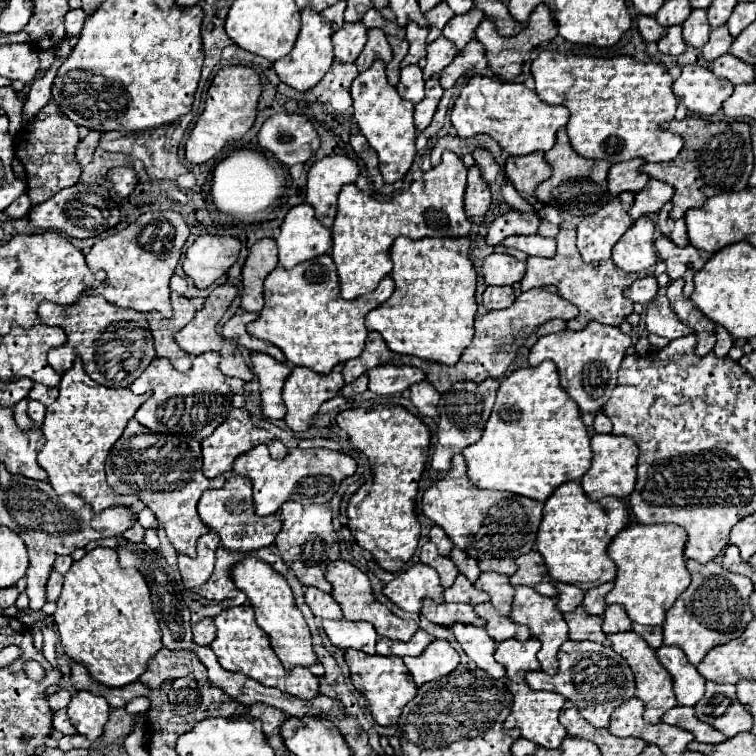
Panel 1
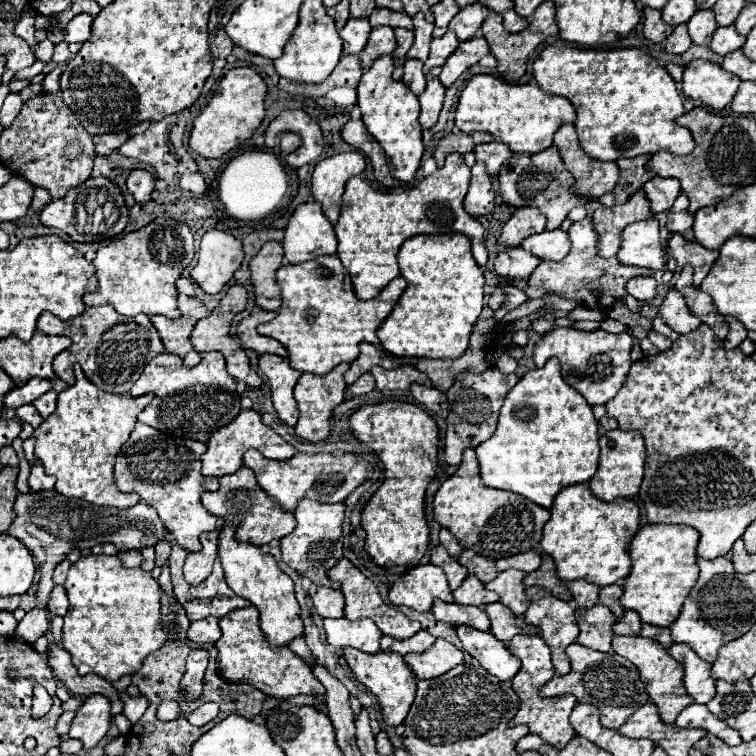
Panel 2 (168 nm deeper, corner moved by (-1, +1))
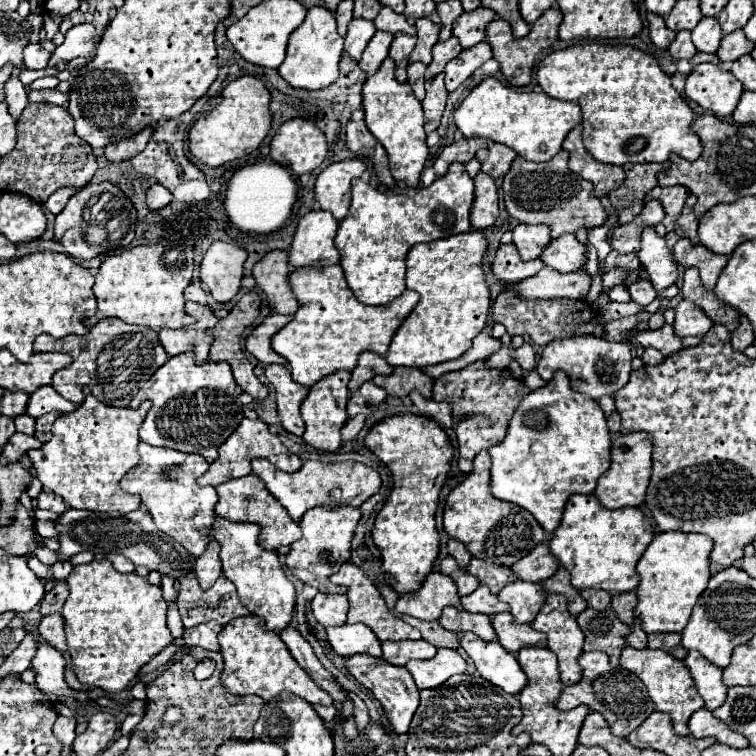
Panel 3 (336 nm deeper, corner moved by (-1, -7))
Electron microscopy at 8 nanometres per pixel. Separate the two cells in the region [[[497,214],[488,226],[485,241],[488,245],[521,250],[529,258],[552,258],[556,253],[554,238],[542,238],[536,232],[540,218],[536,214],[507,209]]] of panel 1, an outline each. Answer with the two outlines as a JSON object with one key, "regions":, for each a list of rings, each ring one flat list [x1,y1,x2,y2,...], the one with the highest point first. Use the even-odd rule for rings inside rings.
{"regions":[[[507,209,497,214,495,220,488,226,485,241,488,245,495,247,504,238,515,235,535,235,539,229,540,218,536,214,518,212,518,210]],[[515,235,504,238,500,244,501,248,514,248,521,250,529,258,552,258,556,253,556,243,554,238,542,238,535,235]]]}

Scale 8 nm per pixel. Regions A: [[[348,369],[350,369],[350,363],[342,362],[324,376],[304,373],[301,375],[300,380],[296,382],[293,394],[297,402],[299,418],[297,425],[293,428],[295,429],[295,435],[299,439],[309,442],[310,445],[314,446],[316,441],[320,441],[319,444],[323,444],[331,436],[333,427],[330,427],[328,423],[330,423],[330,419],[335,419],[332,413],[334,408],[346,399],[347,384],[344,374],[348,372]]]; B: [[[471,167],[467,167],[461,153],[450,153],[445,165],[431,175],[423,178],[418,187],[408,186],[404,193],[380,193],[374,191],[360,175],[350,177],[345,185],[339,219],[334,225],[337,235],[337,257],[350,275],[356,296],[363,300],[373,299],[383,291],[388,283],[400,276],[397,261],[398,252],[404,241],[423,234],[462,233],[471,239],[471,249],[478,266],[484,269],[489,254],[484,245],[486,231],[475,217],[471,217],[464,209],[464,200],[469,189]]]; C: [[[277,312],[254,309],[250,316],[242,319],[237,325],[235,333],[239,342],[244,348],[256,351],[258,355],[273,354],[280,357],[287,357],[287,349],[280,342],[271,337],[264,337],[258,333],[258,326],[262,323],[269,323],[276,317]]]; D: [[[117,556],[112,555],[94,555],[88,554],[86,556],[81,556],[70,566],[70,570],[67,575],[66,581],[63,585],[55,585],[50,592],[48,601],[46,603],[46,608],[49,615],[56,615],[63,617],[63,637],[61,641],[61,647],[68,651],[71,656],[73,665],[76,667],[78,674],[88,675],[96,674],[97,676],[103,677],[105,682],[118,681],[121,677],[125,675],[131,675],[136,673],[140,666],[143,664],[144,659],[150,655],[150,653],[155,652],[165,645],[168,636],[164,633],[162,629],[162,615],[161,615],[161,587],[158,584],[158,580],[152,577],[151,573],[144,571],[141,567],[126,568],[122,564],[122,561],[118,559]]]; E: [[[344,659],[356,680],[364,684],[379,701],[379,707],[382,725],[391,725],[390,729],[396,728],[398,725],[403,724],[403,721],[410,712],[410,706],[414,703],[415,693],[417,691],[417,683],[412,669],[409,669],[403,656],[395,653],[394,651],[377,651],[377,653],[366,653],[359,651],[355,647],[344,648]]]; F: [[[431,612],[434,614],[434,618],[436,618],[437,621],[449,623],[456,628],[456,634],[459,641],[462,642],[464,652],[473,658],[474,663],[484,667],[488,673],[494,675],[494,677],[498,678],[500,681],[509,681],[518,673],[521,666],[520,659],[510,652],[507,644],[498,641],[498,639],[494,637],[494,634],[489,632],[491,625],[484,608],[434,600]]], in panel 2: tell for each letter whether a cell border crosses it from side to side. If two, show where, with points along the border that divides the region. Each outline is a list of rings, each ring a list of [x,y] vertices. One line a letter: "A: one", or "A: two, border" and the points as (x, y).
A: one
B: one
C: one
D: two, border (63, 585), (68, 600), (67, 611), (63, 617)
E: one
F: two, border (456, 628), (460, 624), (468, 624), (488, 632)

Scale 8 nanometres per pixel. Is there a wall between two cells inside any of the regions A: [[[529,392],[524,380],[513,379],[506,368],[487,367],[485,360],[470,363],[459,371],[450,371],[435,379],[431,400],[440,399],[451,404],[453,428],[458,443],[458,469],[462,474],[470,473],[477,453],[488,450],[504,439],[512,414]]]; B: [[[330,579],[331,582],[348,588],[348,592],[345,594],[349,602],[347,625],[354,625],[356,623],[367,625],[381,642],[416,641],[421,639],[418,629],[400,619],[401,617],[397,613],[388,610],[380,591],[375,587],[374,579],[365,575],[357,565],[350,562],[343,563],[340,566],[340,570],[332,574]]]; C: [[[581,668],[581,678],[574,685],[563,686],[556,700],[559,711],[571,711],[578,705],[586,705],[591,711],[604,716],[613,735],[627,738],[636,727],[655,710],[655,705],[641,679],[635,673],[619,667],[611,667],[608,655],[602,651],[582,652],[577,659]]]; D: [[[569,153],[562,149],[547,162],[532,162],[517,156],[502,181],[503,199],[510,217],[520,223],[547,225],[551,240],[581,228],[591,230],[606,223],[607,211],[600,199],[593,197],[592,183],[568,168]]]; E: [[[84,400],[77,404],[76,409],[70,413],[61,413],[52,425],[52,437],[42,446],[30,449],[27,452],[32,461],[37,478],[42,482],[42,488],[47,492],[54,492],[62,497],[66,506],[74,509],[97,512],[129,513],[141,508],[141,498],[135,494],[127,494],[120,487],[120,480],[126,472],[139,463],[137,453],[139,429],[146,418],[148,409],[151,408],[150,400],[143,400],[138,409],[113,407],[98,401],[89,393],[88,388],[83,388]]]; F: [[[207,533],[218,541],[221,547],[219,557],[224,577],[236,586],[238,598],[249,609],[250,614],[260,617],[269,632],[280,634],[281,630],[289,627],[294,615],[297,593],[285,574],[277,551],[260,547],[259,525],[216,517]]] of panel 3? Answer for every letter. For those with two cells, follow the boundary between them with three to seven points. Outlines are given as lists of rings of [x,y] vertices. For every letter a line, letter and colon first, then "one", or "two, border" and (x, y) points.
A: one
B: one
C: one
D: one
E: one
F: one

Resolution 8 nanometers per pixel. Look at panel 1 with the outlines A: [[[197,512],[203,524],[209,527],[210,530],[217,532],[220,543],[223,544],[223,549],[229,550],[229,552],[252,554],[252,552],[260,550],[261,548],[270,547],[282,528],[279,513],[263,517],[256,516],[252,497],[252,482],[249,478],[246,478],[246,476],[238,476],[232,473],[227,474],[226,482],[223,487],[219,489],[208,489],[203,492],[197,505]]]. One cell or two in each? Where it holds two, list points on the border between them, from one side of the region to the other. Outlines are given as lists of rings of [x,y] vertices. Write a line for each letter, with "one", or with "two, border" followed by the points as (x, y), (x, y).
A: one

